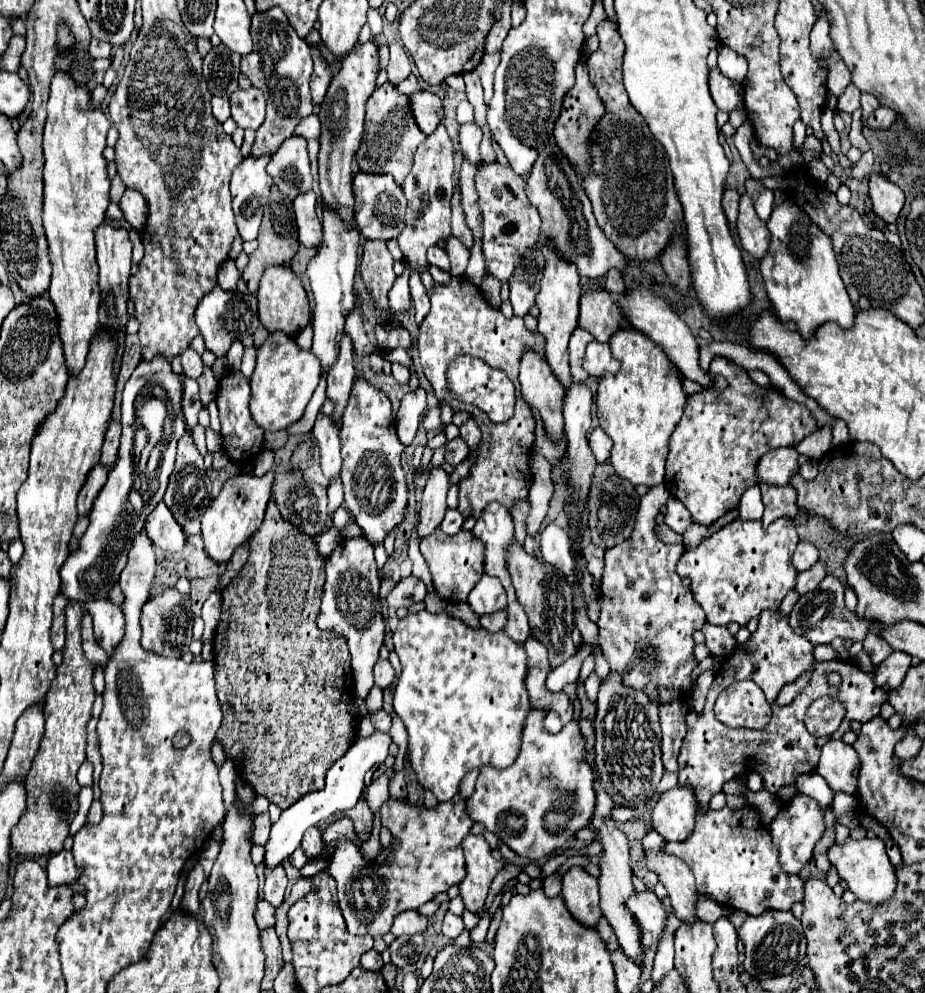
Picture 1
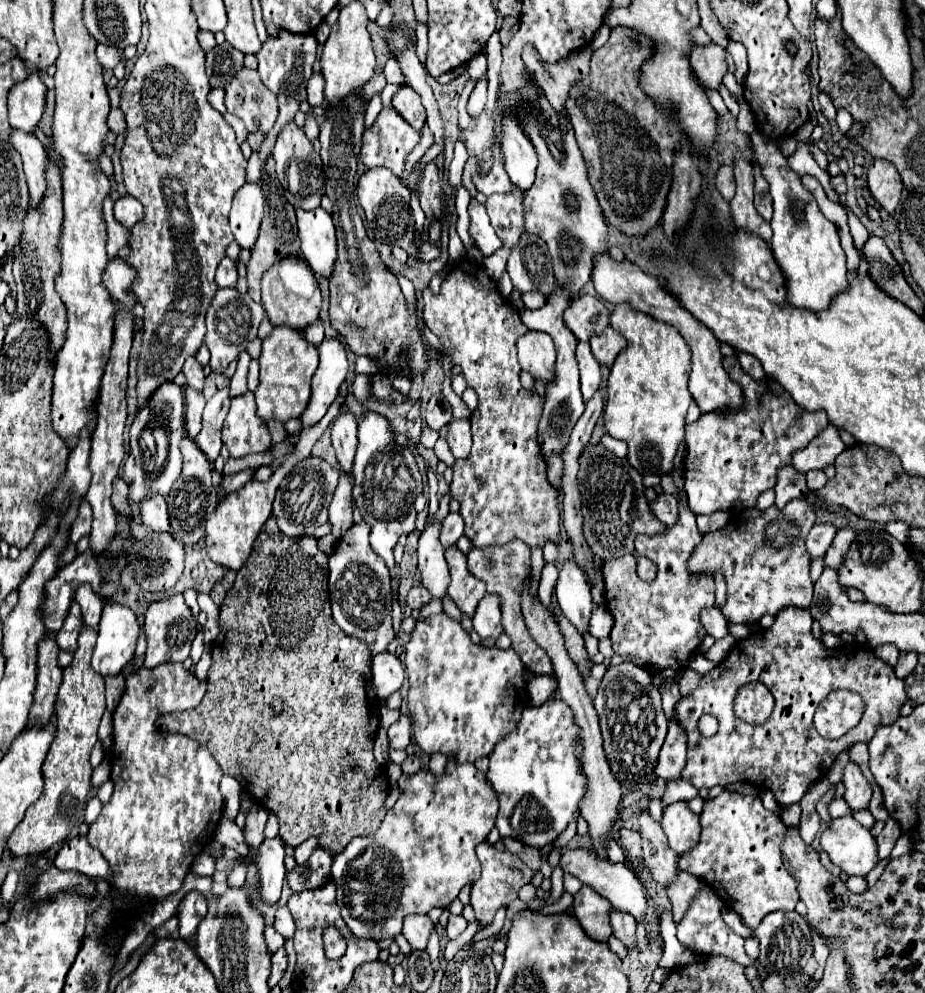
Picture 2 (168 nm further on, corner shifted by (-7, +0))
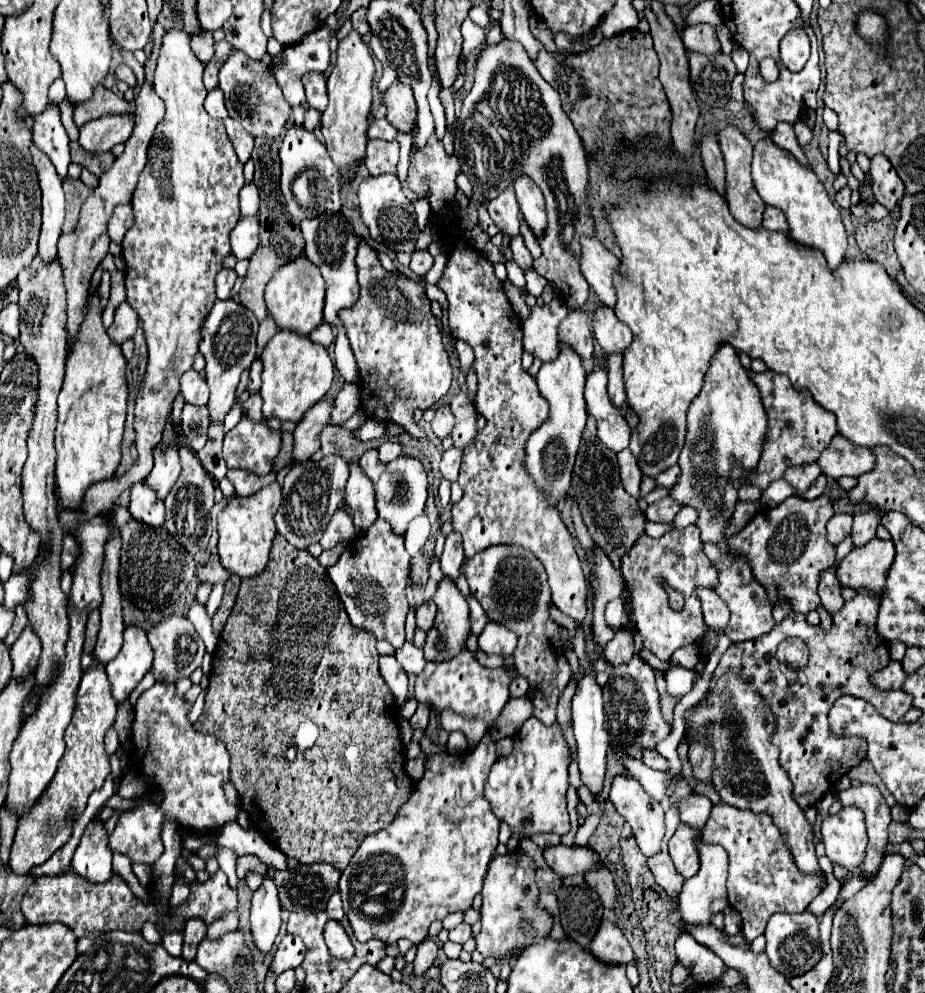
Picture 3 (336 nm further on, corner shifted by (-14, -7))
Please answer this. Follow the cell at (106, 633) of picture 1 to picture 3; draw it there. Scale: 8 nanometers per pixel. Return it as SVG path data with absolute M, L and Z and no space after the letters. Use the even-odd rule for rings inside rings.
M138 626L124 630L124 646L120 654L106 664L106 674L112 684L112 694L118 702L126 702L132 690L152 668L152 648L146 632Z

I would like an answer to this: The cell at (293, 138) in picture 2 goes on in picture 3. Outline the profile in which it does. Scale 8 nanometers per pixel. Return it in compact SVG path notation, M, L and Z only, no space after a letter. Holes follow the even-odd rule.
M292 126L286 130L286 136L280 146L280 190L286 200L286 208L292 214L296 222L316 218L324 212L340 212L340 176L336 172L336 166L332 164L332 158L328 156L324 144L302 126Z

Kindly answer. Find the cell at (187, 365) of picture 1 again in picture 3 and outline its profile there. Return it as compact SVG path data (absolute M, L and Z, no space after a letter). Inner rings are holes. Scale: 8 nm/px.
M188 370L180 378L180 388L182 388L182 396L184 396L186 404L206 406L206 402L208 402L208 384L196 370Z

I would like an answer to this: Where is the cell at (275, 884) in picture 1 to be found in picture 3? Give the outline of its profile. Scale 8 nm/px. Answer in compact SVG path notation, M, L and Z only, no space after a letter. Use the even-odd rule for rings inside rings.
M286 934L282 938L282 942L278 944L278 950L276 950L268 970L274 972L274 976L280 976L284 970L300 966L302 960L304 960L304 944L302 944L302 940L298 936Z

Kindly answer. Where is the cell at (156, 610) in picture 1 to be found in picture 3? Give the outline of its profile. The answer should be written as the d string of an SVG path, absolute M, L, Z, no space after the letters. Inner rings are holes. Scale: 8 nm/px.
M170 616L164 622L160 622L158 626L154 626L148 632L148 640L150 646L154 650L154 666L152 666L152 674L156 678L156 682L168 682L174 684L180 678L188 678L200 664L202 664L202 656L206 652L202 638L198 636L196 628L192 626L192 622L188 622L184 616Z

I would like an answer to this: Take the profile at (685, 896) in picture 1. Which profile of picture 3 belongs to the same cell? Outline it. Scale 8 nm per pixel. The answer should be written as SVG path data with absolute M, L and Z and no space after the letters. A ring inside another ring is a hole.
M628 772L614 776L612 790L610 790L610 802L614 804L616 812L632 826L634 840L636 840L638 848L642 850L642 854L654 856L658 852L662 838L664 838L664 808L662 808L662 804L644 790L644 786L640 784L638 778L634 778Z

